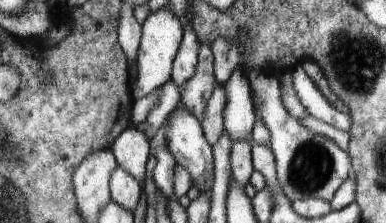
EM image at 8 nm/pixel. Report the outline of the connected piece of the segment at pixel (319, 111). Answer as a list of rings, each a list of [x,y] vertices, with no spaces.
[[[301,65],[296,66],[292,72],[293,91],[296,92],[298,100],[302,102],[302,106],[308,110],[308,114],[322,120],[325,124],[336,126],[342,132],[349,132],[351,128],[349,114],[338,111],[328,102],[328,99],[308,77]]]

